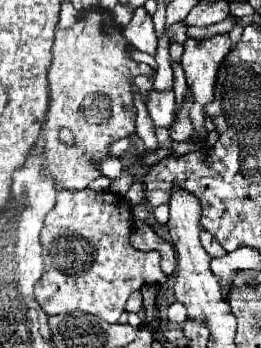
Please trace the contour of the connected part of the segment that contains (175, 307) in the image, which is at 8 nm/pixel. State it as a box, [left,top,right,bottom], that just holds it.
[168,302,186,324]

